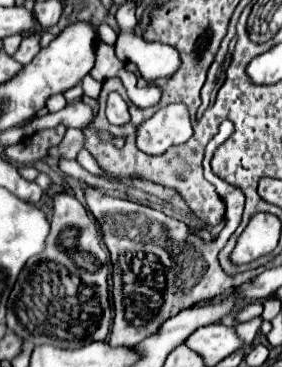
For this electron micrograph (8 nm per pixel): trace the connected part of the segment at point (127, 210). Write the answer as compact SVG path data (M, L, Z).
M224 120L220 124L218 134L212 138L212 144L206 146L206 156L204 156L204 178L210 184L214 184L216 192L223 199L228 210L225 212L226 230L220 232L220 236L212 240L212 244L206 244L196 234L188 232L188 226L184 222L170 218L164 212L158 212L150 206L116 198L116 196L112 198L94 188L84 190L88 210L100 222L104 244L110 250L112 264L114 264L114 274L112 274L114 324L110 334L112 346L134 346L144 338L156 334L156 330L168 318L176 316L180 310L208 302L210 298L240 286L240 282L248 282L254 276L258 276L260 270L230 276L220 268L220 262L218 262L220 250L234 234L234 230L240 226L245 203L245 195L240 188L220 180L210 170L210 158L214 150L232 132L234 132L234 124L230 120Z

